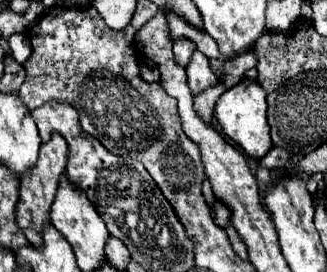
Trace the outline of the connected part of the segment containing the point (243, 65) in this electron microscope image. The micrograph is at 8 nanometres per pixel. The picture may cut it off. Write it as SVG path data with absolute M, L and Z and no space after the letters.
M247 52L247 54L241 54L233 60L211 60L211 66L213 66L213 72L219 76L221 82L225 82L225 86L235 86L239 82L239 78L243 78L243 74L251 68L257 66L257 56L253 52Z

